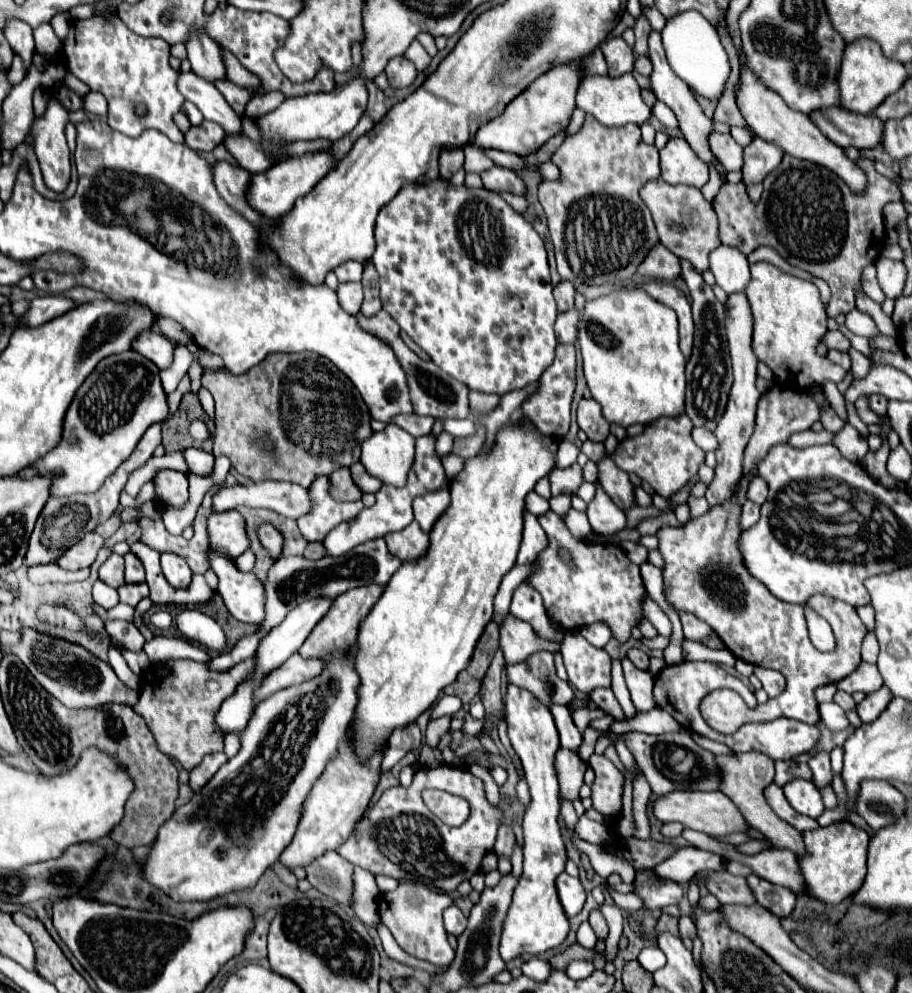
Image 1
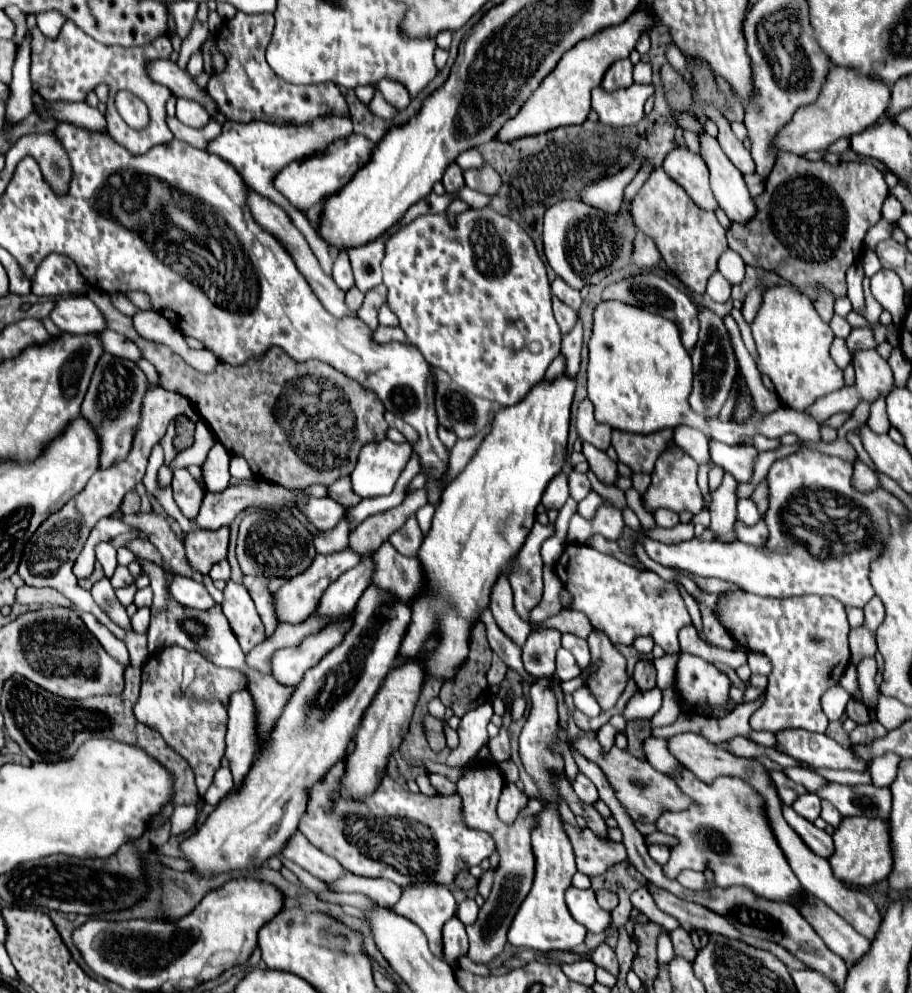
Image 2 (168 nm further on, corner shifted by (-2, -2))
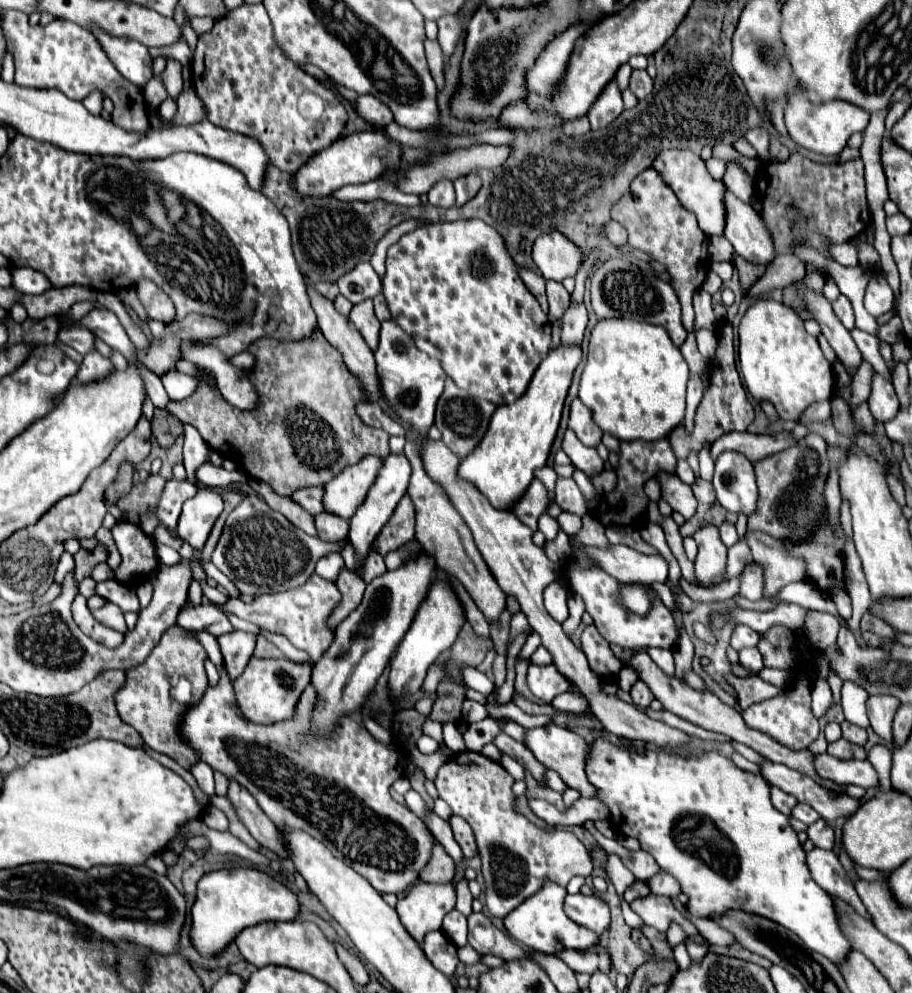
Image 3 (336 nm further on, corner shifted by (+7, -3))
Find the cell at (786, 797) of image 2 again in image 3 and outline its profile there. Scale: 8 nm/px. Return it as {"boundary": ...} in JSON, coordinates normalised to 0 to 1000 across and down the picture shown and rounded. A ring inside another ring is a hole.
{"boundary":[[[845,793],[845,807],[848,813],[859,821],[867,821],[867,815],[874,811],[874,805],[870,805],[870,801],[861,801],[854,793]]]}

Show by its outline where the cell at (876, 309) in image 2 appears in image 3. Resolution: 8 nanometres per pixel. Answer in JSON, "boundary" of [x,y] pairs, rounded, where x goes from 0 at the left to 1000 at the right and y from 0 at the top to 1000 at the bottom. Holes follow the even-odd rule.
{"boundary":[[[920,297],[918,303],[913,303],[913,313],[920,319],[920,323],[933,333],[938,329],[938,319],[935,319],[935,309],[927,297]]]}

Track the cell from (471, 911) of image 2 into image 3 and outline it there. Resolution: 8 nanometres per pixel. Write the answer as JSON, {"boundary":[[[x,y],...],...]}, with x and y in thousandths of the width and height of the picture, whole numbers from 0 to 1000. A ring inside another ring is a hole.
{"boundary":[[[495,917],[492,921],[488,921],[484,938],[499,954],[512,952],[512,923],[508,923],[503,917]]]}

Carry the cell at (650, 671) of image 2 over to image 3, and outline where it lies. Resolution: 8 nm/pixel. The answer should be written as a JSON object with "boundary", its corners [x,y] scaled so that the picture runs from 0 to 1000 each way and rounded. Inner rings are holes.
{"boundary":[[[696,688],[694,690],[694,694],[692,694],[692,704],[694,704],[694,708],[698,710],[698,712],[705,712],[705,714],[709,714],[712,710],[714,710],[714,706],[716,706],[716,698],[712,696],[712,692],[707,692],[707,688]]]}

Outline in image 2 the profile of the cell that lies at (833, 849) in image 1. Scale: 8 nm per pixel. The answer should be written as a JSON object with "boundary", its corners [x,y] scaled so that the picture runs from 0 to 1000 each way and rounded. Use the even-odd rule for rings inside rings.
{"boundary":[[[923,824],[919,834],[912,840],[914,860],[908,862],[914,882],[928,892],[956,892],[965,886],[971,886],[976,880],[976,856],[974,856],[974,836],[971,828],[950,826],[950,824]]]}

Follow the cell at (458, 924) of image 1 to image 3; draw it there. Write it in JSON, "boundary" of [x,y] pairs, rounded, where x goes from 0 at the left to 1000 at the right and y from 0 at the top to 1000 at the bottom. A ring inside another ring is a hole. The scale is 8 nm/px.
{"boundary":[[[473,938],[464,946],[464,958],[468,966],[490,984],[497,982],[503,966],[501,966],[501,954],[486,942],[486,938]]]}

